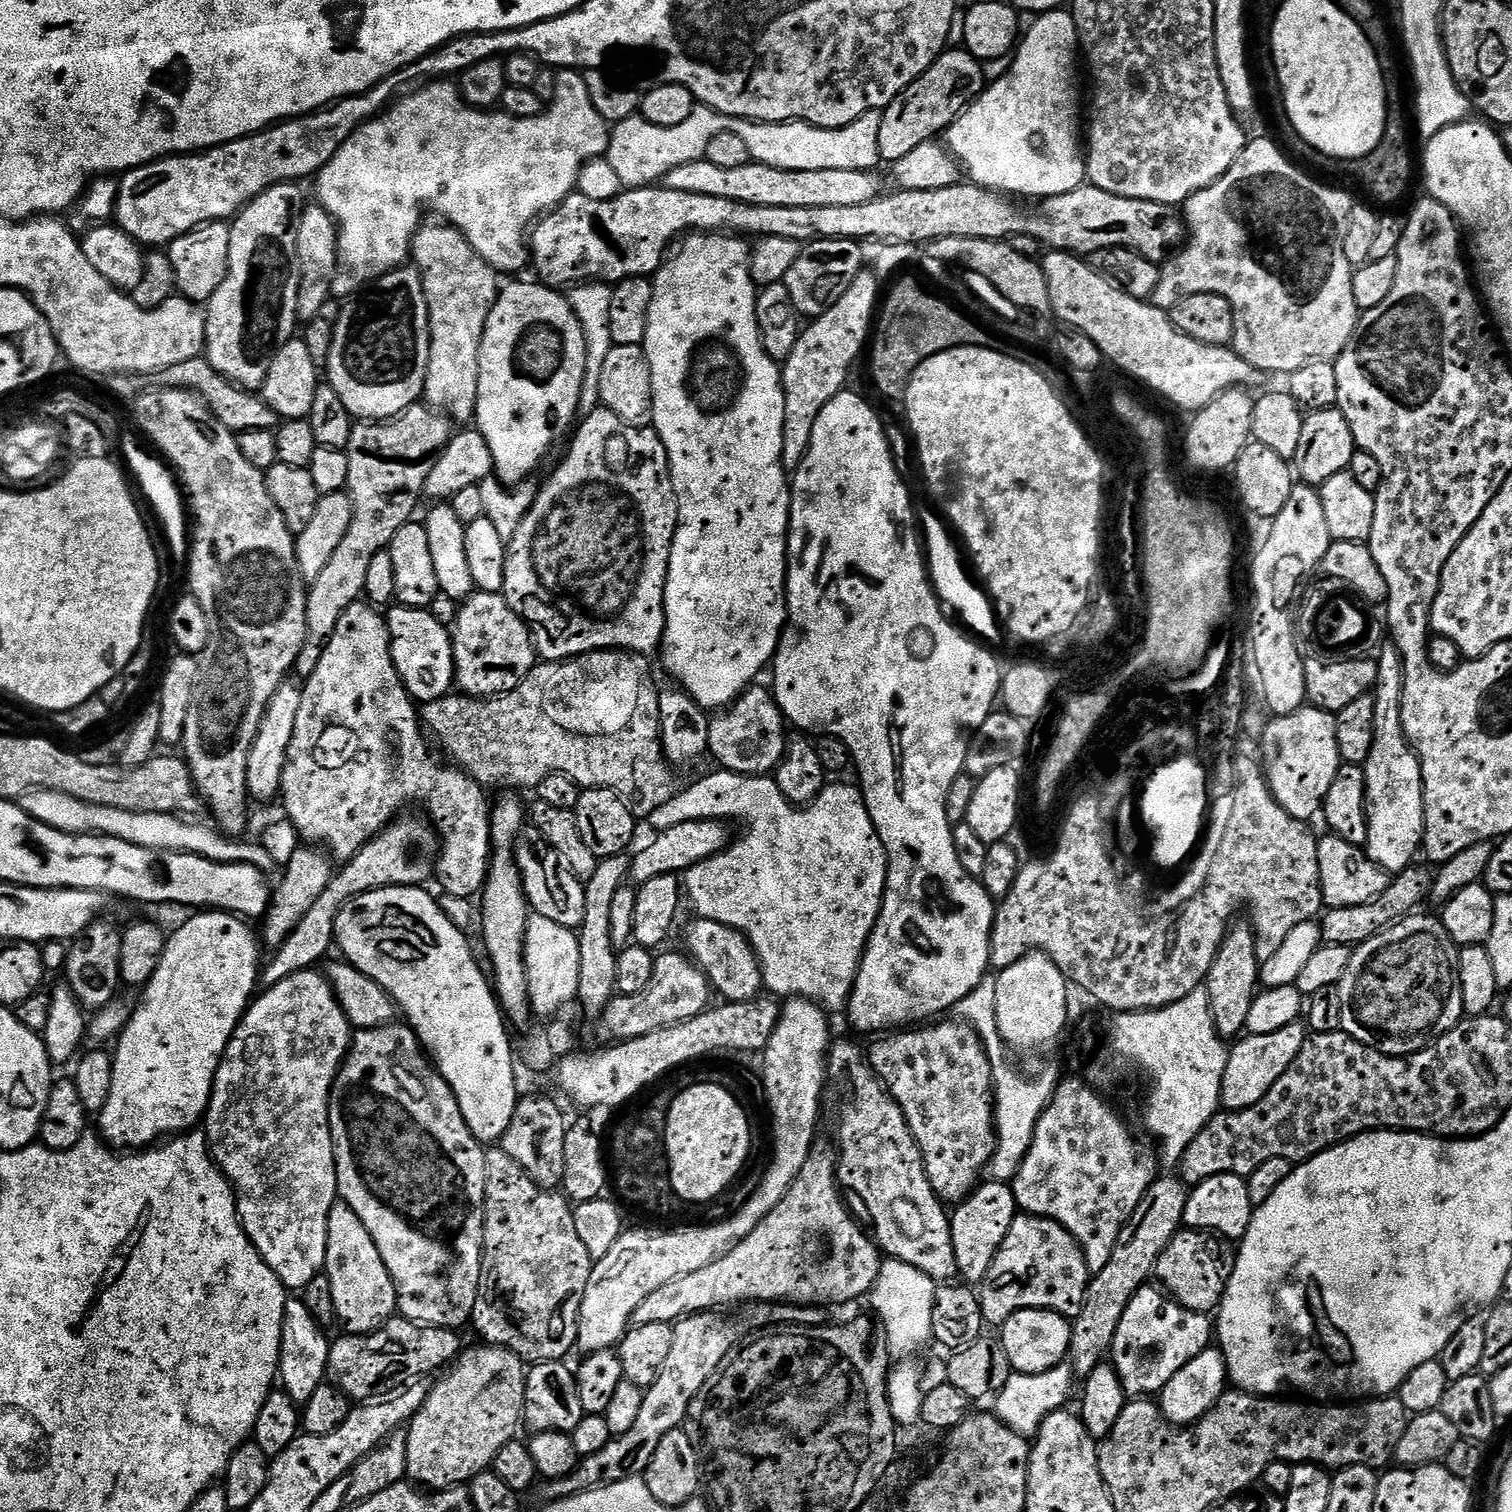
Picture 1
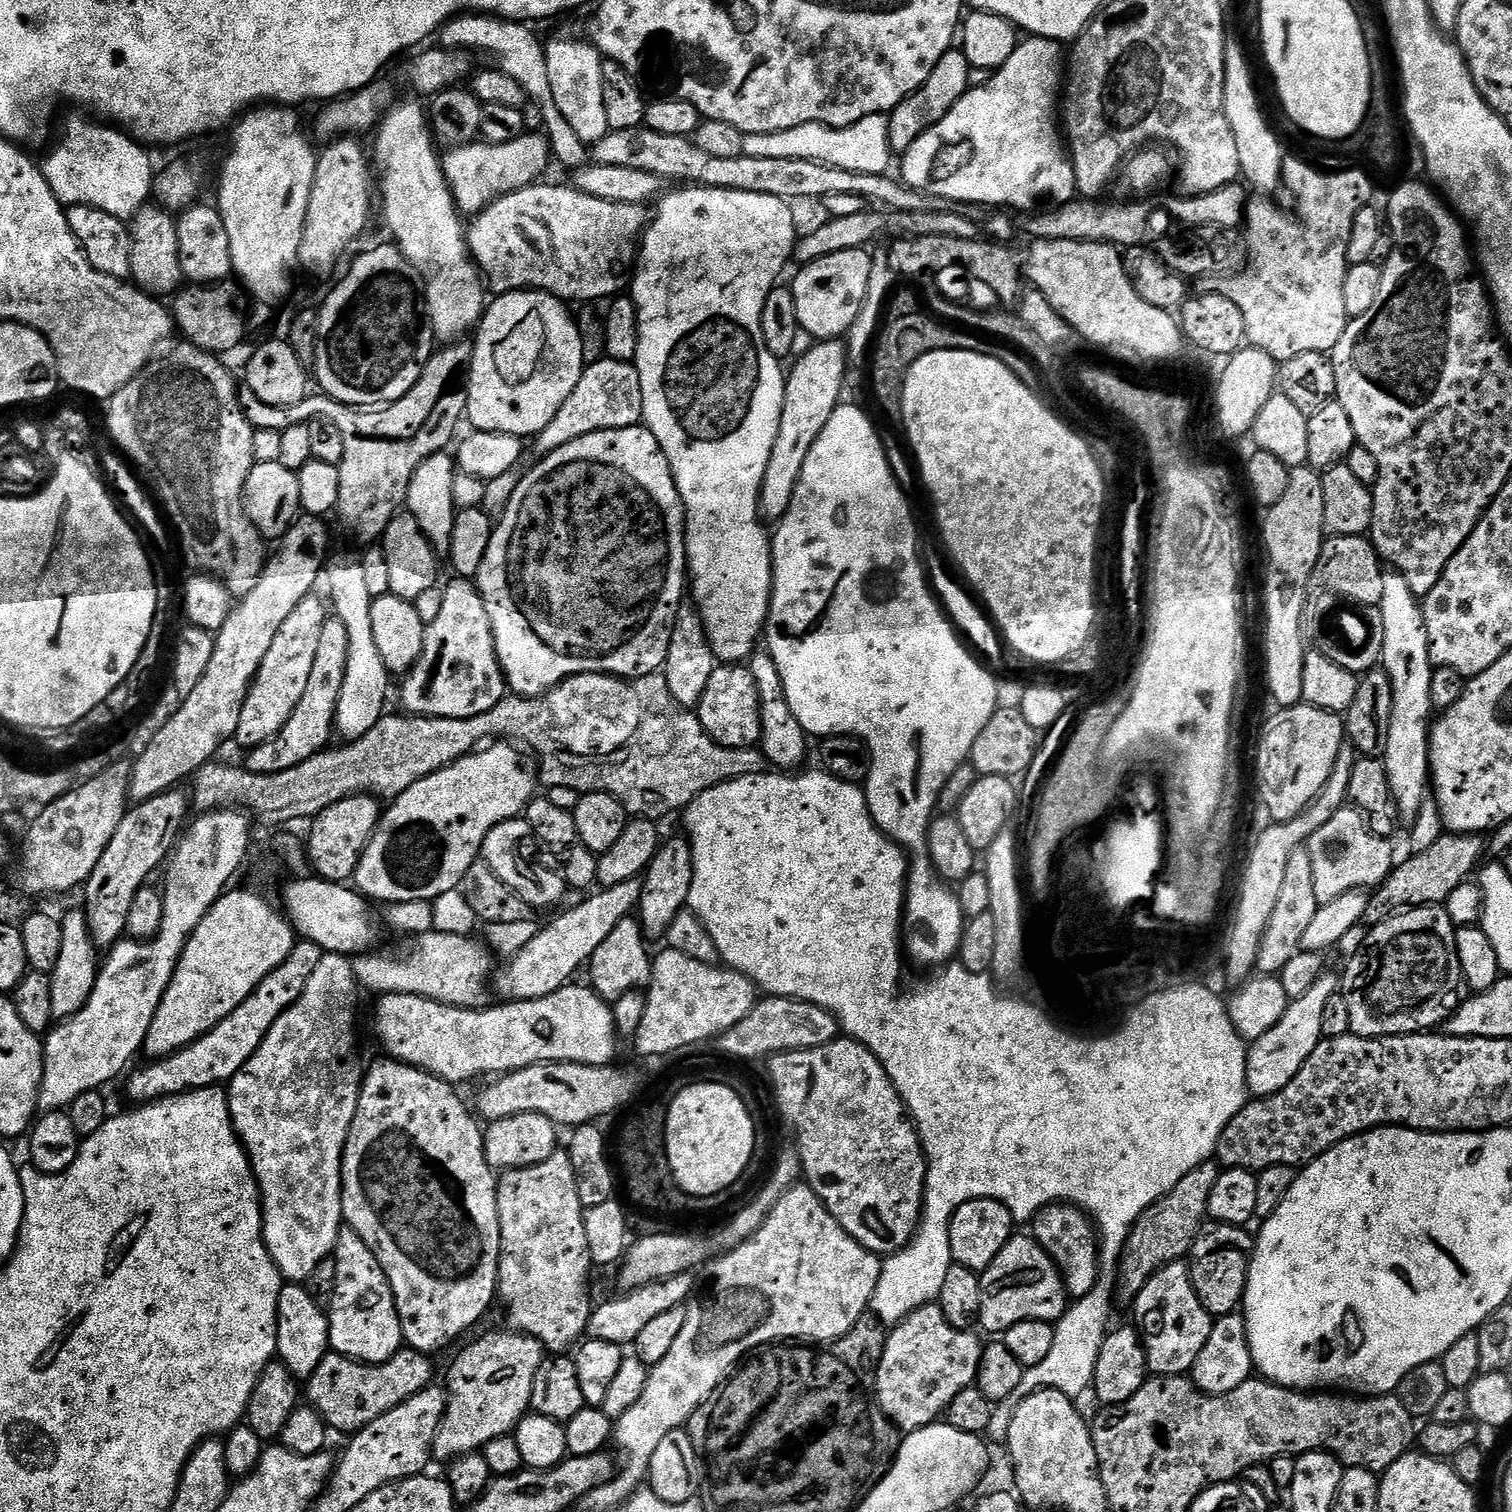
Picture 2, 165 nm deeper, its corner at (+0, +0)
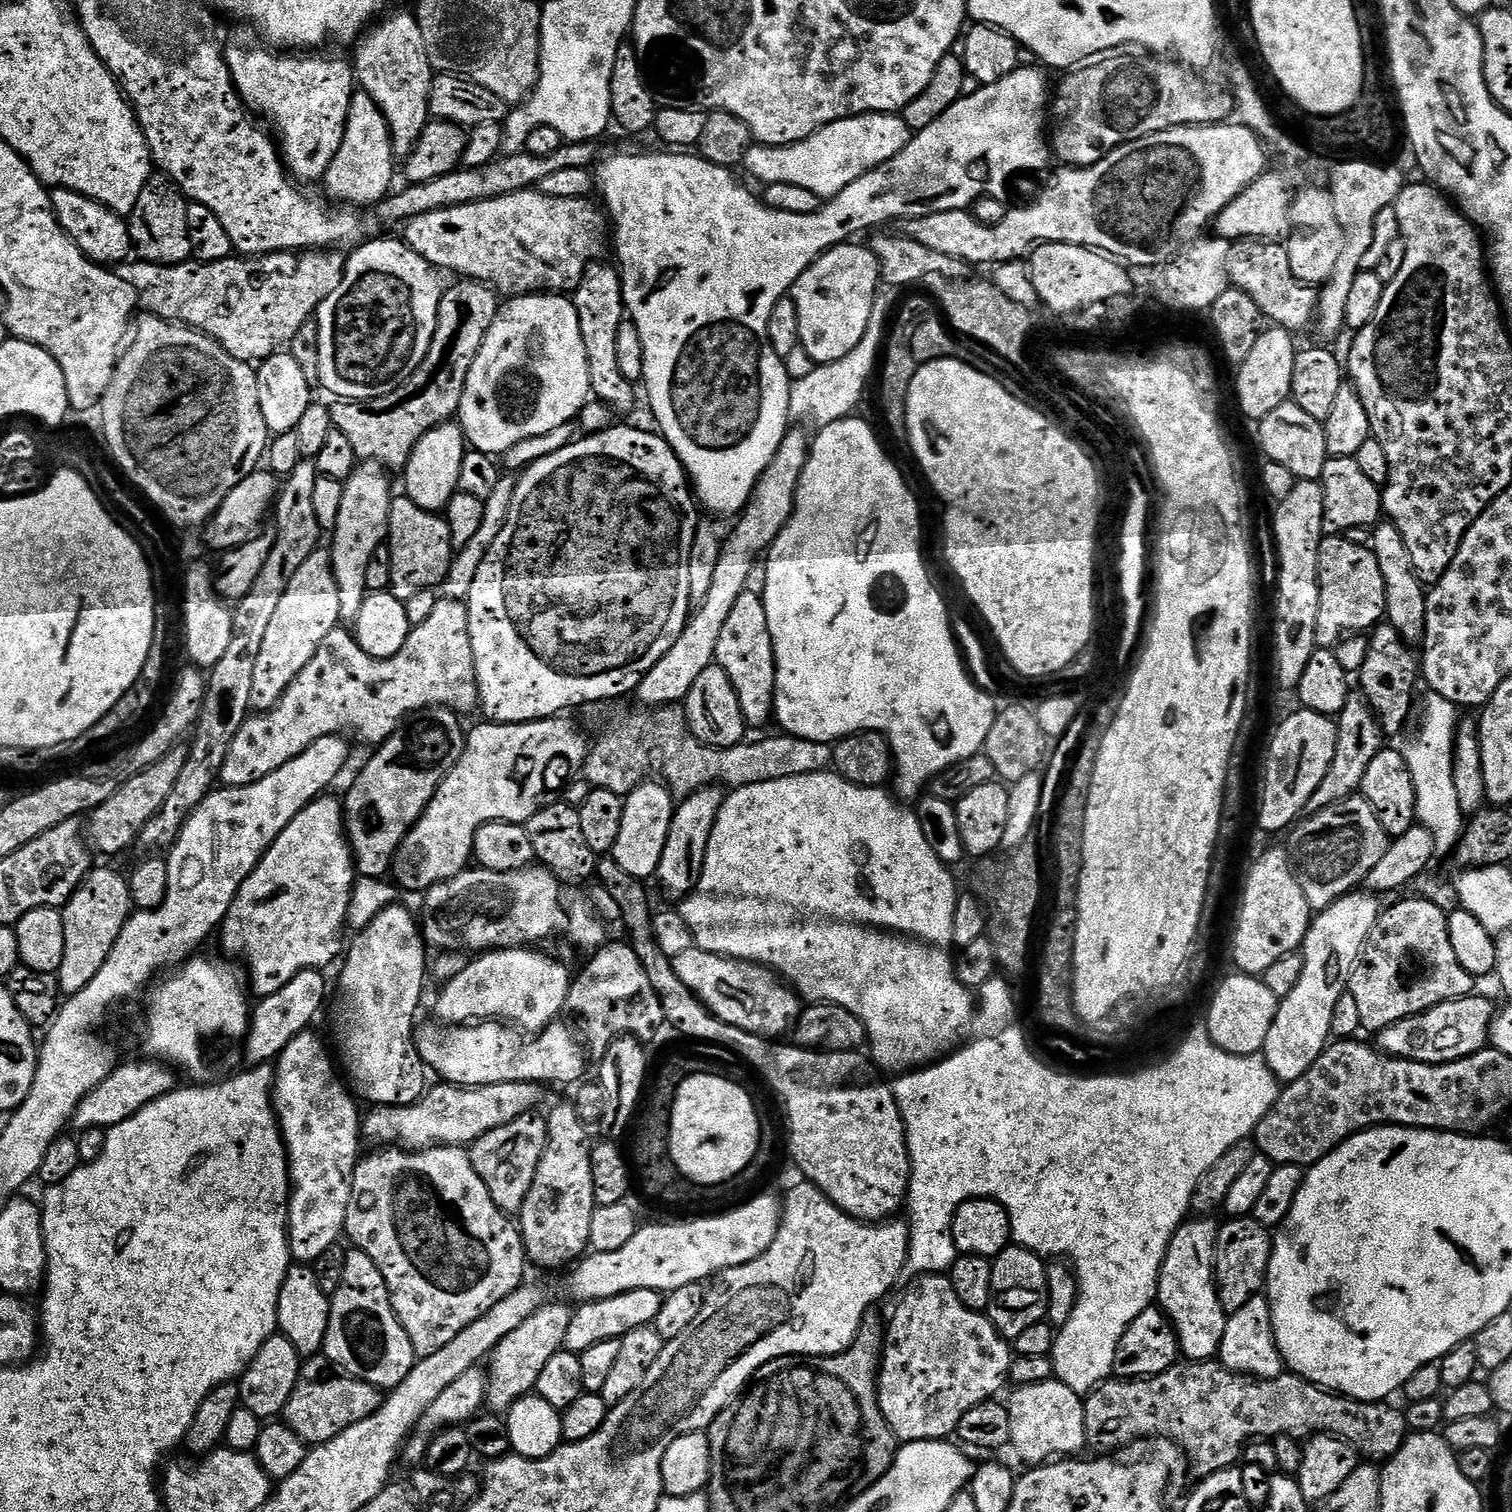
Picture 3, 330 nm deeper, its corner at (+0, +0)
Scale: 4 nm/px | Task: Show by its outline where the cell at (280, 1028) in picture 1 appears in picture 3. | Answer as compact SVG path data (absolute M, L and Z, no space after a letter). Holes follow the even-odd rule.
M309 1030L298 1034L298 1038L282 1050L274 1064L274 1091L271 1093L280 1135L284 1138L284 1147L288 1149L288 1245L293 1261L306 1265L322 1258L323 1252L330 1250L330 1246L341 1239L346 1210L350 1206L352 1175L357 1160L362 1156L362 1112L356 1109L357 1097L346 1087L329 1045L324 1045L314 1033Z

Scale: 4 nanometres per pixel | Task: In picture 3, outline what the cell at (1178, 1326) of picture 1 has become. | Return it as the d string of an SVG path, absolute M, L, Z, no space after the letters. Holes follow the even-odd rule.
M1192 1218L1181 1224L1160 1267L1156 1300L1176 1332L1176 1340L1185 1361L1211 1360L1219 1353L1229 1313L1224 1311L1216 1293L1216 1229L1212 1218ZM1196 1219L1196 1220L1192 1220ZM1192 1220L1192 1221L1191 1221Z

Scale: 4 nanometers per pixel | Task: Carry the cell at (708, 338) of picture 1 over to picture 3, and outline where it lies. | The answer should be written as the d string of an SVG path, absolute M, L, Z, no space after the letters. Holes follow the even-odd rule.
M1021 66L1014 69L1006 78L993 84L983 85L969 97L961 97L942 118L938 118L921 132L909 139L907 146L897 156L886 163L872 168L862 174L846 190L824 202L816 213L790 213L782 209L774 209L764 203L759 195L747 192L733 173L722 166L714 166L699 154L681 154L676 150L660 150L664 152L616 152L599 161L594 172L594 184L604 195L603 207L607 219L614 229L614 256L620 259L619 271L624 281L624 306L627 315L638 326L638 334L642 334L642 350L644 351L644 379L642 392L648 395L648 404L652 407L652 416L656 419L655 427L659 435L674 450L674 454L682 462L687 472L694 495L701 505L704 504L712 512L720 516L732 516L743 512L750 494L754 490L757 478L766 470L766 466L778 454L778 446L782 446L782 438L790 427L790 394L793 381L788 380L788 368L785 361L774 354L774 346L768 341L770 326L770 310L783 296L791 293L797 278L816 261L820 255L836 245L851 241L863 228L876 228L879 224L888 224L891 220L903 222L913 220L926 214L942 214L943 212L959 212L971 209L982 196L992 196L996 200L1004 200L1008 192L1008 179L1015 172L1036 172L1044 168L1050 160L1050 140L1046 135L1046 113L1050 108L1050 88L1044 81L1041 69Z

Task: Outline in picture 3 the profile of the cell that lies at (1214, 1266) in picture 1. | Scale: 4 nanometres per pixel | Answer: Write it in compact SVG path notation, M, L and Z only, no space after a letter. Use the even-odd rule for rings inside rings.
M1251 1216L1228 1218L1216 1229L1216 1293L1224 1311L1242 1310L1250 1298L1261 1295L1268 1279L1268 1262L1272 1253L1272 1236Z

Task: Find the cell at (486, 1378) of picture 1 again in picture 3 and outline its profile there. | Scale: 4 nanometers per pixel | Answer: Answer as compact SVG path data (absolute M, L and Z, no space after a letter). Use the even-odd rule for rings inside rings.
M546 1302L518 1330L506 1334L486 1364L486 1375L488 1378L487 1407L493 1413L504 1414L511 1408L515 1400L529 1395L535 1389L538 1382L538 1374L546 1367L546 1362L554 1358L554 1354L564 1348L566 1330L570 1330L570 1318L573 1309L564 1304L552 1304Z

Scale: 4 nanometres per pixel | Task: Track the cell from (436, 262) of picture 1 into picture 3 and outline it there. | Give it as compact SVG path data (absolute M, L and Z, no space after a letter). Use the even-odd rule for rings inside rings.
M411 11L396 12L389 20L383 20L373 23L355 45L357 48L356 60L354 59L354 80L366 95L374 98L378 110L382 110L392 135L393 153L397 157L406 158L412 153L413 146L418 142L422 130L430 119L428 102L434 73L430 66L430 58L426 54L426 42L422 39L422 26L418 26L415 15Z

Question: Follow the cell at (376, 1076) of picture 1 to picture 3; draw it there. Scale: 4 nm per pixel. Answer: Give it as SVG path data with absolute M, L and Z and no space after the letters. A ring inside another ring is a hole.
M384 1146L357 1160L352 1175L350 1206L346 1210L344 1232L359 1251L370 1254L374 1266L382 1270L396 1311L416 1357L442 1350L486 1310L494 1310L502 1298L514 1294L525 1283L526 1253L520 1229L490 1198L486 1182L478 1178L469 1149L464 1146L437 1146L405 1150Z

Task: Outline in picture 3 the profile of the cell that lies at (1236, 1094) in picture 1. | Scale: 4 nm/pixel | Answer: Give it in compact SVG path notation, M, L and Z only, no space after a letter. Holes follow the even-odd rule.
M1353 890L1347 896L1335 900L1329 908L1313 915L1312 925L1308 927L1308 933L1302 945L1304 965L1301 977L1298 978L1294 990L1279 1001L1276 1017L1270 1026L1270 1034L1266 1034L1264 1043L1262 1055L1277 1080L1291 1082L1302 1078L1302 1074L1306 1074L1306 1070L1310 1070L1310 1066L1314 1066L1316 1059L1328 1047L1332 1036L1331 1019L1335 1003L1346 991L1348 980L1352 977L1352 968L1360 959L1360 951L1363 950L1364 944L1372 932L1372 927L1376 925L1376 920L1382 911L1382 904L1376 900L1379 899L1367 890Z

